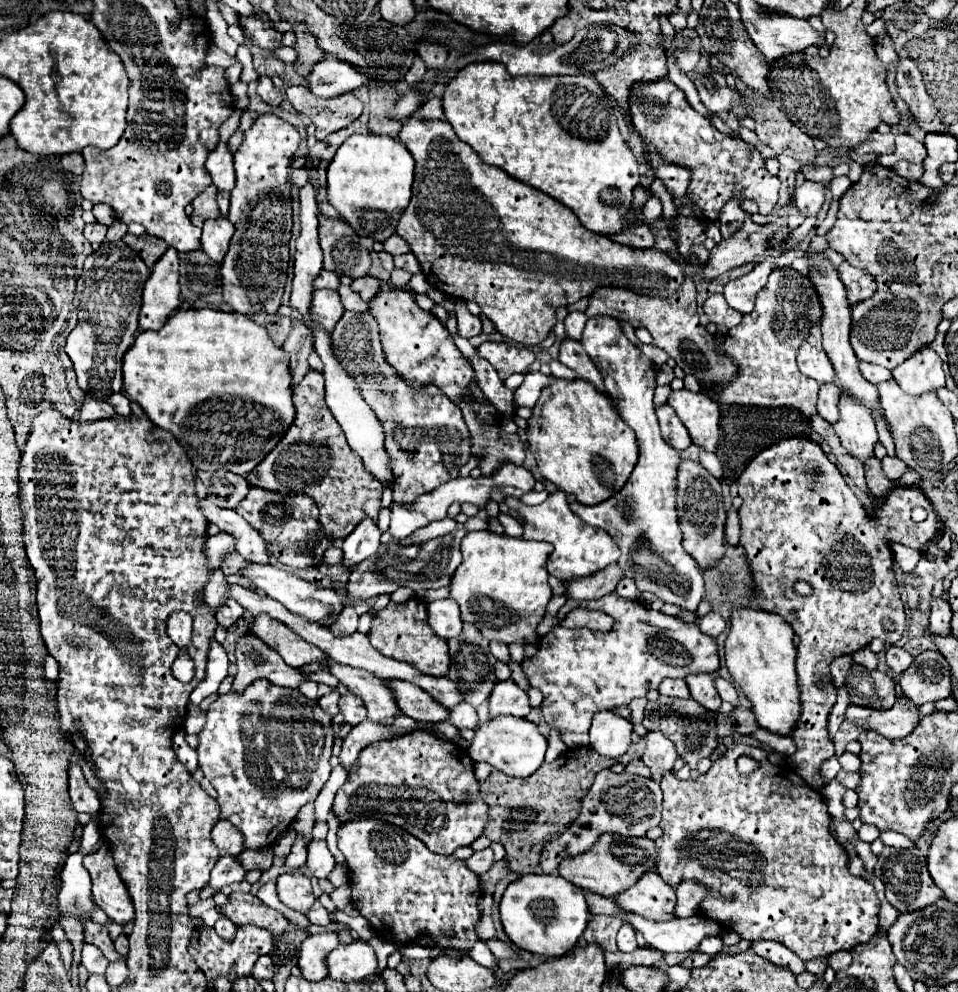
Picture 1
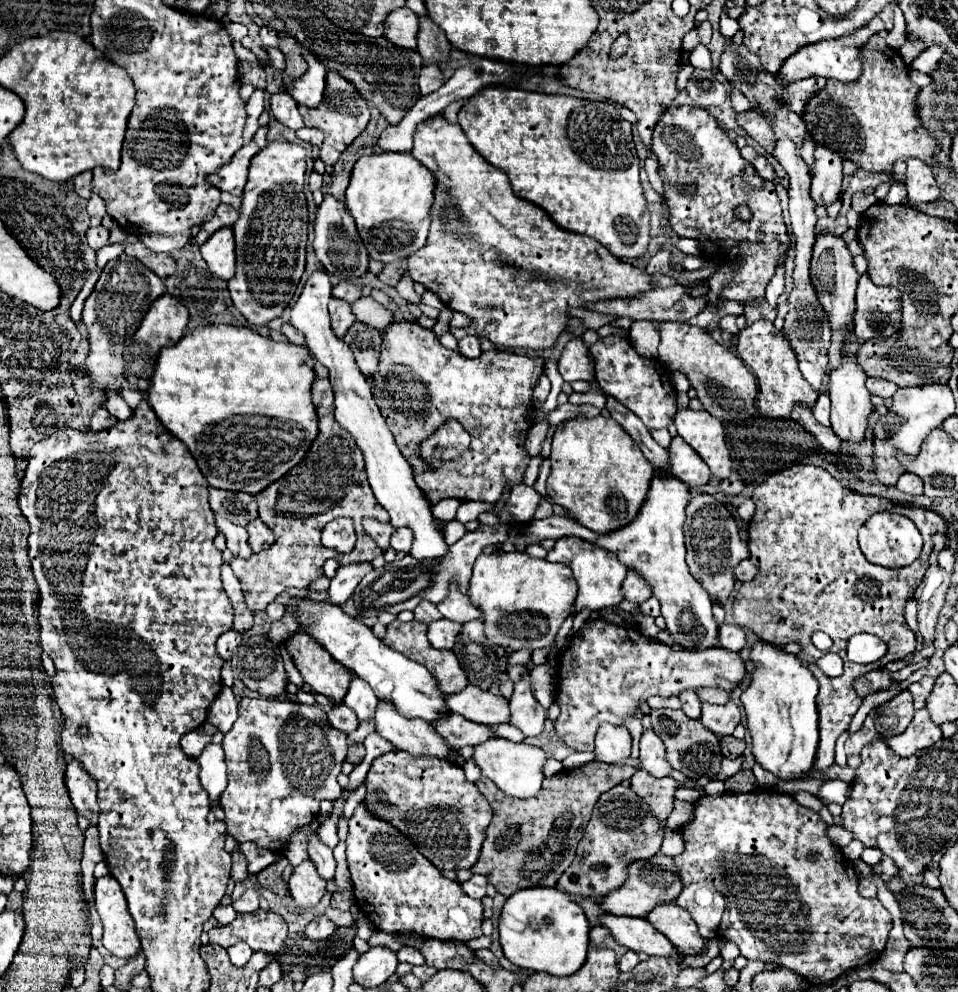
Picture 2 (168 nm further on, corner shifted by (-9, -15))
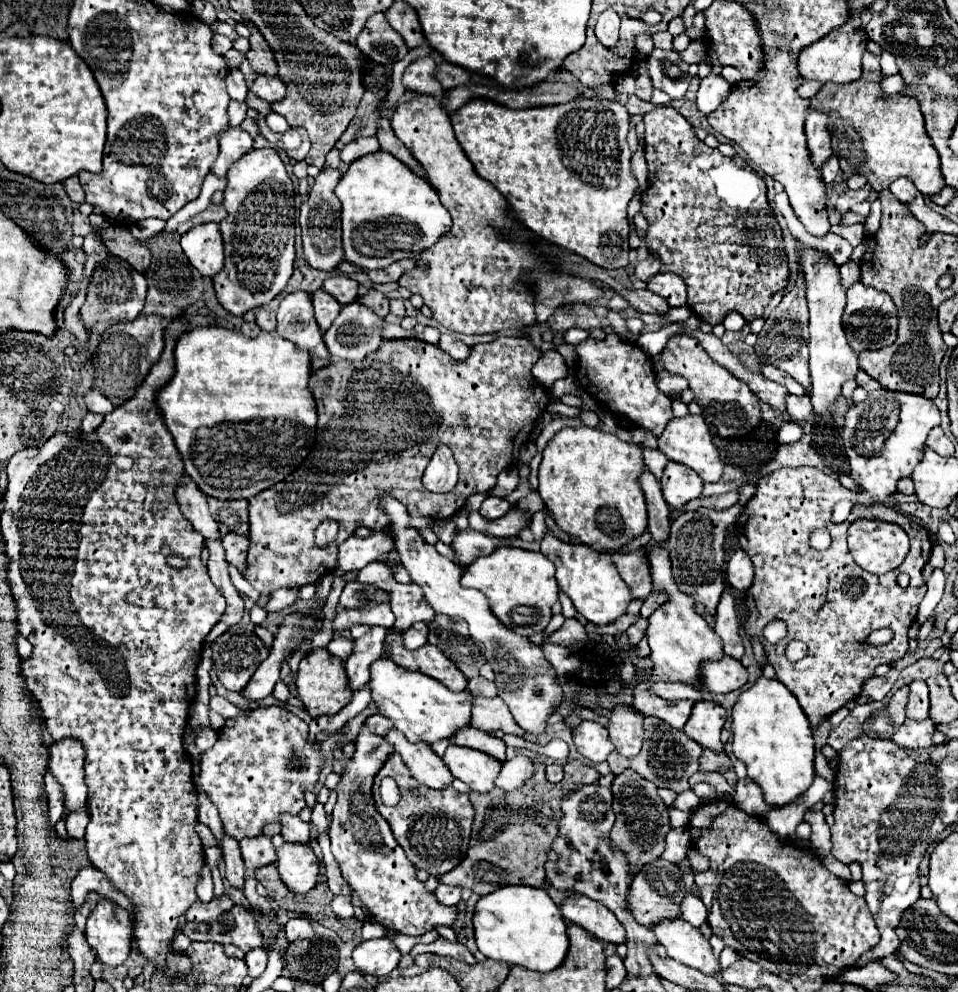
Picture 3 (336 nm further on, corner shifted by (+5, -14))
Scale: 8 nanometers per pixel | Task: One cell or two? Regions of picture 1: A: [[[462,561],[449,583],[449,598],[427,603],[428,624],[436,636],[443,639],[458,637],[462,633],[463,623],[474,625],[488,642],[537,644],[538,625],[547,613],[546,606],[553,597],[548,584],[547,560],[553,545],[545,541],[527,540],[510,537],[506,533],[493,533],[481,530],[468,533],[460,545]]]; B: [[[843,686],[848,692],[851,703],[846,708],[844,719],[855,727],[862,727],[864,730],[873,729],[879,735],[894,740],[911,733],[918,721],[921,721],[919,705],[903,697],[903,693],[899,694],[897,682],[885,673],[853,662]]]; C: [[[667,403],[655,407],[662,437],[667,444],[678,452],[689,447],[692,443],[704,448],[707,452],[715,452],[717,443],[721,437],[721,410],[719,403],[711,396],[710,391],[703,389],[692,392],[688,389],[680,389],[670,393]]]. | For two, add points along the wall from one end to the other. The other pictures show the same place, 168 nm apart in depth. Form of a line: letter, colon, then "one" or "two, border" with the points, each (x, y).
A: two, border (449, 598), (457, 604), (460, 618), (463, 622)
B: two, border (898, 693), (896, 700), (890, 708), (879, 709), (851, 704)
C: two, border (667, 402), (685, 427), (692, 442)

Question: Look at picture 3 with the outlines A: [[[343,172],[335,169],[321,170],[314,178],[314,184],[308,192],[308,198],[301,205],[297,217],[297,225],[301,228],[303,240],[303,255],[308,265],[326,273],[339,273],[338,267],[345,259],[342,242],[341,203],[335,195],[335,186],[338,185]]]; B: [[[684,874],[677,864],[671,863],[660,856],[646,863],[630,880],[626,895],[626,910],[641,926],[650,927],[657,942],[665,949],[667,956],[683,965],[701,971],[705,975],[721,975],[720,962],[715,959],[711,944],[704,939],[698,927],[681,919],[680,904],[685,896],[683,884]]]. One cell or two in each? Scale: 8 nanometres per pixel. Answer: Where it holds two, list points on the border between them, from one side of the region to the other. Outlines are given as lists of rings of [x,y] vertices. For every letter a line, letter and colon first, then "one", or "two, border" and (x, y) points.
A: one
B: two, border (679, 917), (660, 918), (649, 926)

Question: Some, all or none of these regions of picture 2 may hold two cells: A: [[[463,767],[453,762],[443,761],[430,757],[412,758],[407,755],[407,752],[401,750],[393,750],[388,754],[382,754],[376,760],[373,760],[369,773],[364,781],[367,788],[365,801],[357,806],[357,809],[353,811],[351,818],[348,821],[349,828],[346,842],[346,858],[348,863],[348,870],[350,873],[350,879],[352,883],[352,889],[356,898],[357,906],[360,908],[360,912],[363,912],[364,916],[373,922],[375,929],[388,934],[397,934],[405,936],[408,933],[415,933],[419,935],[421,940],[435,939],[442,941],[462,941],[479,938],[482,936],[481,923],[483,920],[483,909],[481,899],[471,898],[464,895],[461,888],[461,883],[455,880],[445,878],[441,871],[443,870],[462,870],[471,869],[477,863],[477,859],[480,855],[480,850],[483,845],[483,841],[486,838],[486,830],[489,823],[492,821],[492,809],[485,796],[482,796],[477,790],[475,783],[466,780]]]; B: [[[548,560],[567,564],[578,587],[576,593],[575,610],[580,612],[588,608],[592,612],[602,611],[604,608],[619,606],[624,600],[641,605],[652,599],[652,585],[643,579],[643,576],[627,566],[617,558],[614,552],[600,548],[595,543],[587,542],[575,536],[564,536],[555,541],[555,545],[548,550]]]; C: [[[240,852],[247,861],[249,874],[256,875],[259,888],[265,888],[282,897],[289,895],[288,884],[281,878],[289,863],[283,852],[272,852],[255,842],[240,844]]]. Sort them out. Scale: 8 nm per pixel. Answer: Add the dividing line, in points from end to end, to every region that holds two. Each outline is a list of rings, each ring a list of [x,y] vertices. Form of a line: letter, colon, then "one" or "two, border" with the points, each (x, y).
A: two, border (364, 802), (373, 814), (394, 825), (440, 871)
B: two, border (628, 569), (621, 584), (624, 599)
C: two, border (282, 854), (269, 865), (256, 875)

